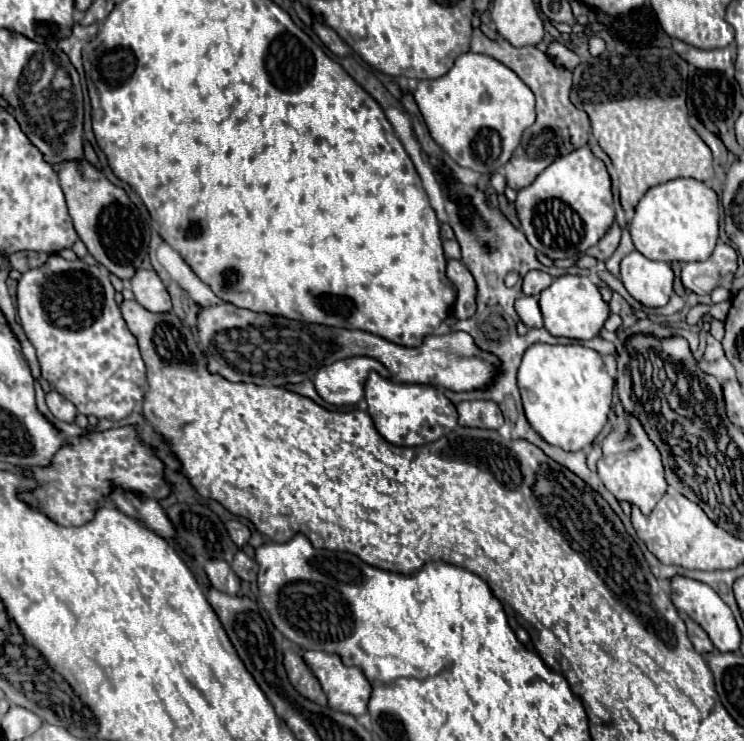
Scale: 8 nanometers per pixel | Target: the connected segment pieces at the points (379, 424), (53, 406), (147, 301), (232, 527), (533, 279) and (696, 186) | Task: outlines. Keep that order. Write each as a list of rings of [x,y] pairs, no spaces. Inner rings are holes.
[[[371,373],[365,383],[365,401],[377,431],[393,445],[413,447],[431,443],[457,427],[455,405],[431,385],[403,385],[393,383],[379,373]]]
[[[57,391],[47,393],[47,407],[53,413],[53,417],[59,421],[73,423],[77,417],[77,407],[71,401],[67,401],[63,395],[59,395]]]
[[[137,269],[131,277],[131,291],[135,299],[149,311],[161,313],[171,309],[169,293],[153,269]]]
[[[227,521],[227,531],[229,531],[229,535],[231,535],[231,539],[233,539],[233,543],[237,547],[243,547],[249,541],[249,537],[251,537],[249,527],[241,525],[239,521]]]
[[[529,271],[523,277],[523,293],[539,297],[539,293],[545,287],[549,287],[549,283],[553,283],[553,277],[549,273],[545,273],[545,271]]]
[[[673,179],[651,187],[629,223],[635,249],[653,261],[705,261],[719,237],[717,193],[697,179]]]

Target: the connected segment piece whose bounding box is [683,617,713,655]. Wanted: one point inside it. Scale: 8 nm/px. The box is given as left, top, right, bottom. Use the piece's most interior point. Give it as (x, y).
(700, 641)

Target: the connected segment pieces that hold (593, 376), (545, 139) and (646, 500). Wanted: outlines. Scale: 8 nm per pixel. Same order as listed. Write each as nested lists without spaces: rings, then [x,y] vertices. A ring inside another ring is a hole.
[[[535,343],[529,347],[523,355],[519,373],[519,391],[523,397],[523,407],[525,415],[531,423],[531,427],[551,445],[561,447],[563,451],[581,451],[587,445],[593,443],[593,439],[601,433],[603,425],[607,423],[607,415],[611,411],[611,399],[613,399],[613,379],[607,373],[603,359],[597,351],[583,347],[583,345],[545,345],[545,343]]]
[[[481,29],[473,31],[471,51],[485,53],[485,55],[501,61],[509,69],[513,69],[521,77],[521,81],[535,93],[535,99],[537,99],[537,121],[523,133],[521,145],[515,149],[511,159],[503,165],[503,173],[505,173],[507,185],[511,189],[519,191],[519,189],[527,187],[529,183],[533,183],[533,179],[547,165],[553,163],[553,149],[557,151],[557,155],[567,155],[567,153],[587,145],[591,123],[589,123],[589,117],[585,111],[581,111],[577,107],[573,111],[573,103],[569,101],[569,91],[571,91],[571,71],[569,69],[555,65],[551,61],[551,57],[537,47],[513,47],[505,39],[491,41],[481,33]],[[569,127],[575,127],[575,133],[571,133]]]
[[[623,415],[623,421],[617,431],[611,431],[603,439],[603,457],[599,459],[599,479],[603,485],[621,501],[629,501],[637,505],[645,515],[655,507],[661,495],[667,489],[665,473],[661,467],[661,455],[657,447],[653,447],[651,439],[645,435],[641,423],[633,419],[633,415]]]

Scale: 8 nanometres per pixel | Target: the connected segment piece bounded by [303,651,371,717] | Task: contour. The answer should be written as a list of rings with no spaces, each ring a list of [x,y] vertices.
[[[303,651],[303,659],[319,679],[331,709],[353,717],[367,713],[371,685],[359,667],[347,667],[339,655],[325,651]]]

